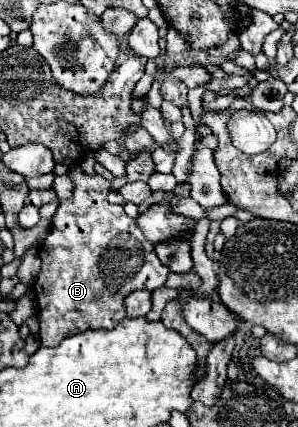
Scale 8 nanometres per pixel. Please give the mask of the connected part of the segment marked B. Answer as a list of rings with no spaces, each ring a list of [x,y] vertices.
[[[80,165],[68,169],[66,173],[74,181],[74,191],[70,199],[60,201],[54,217],[52,229],[44,243],[38,247],[38,257],[42,269],[32,285],[38,303],[38,323],[40,323],[40,343],[44,347],[56,347],[68,335],[84,333],[88,329],[110,329],[116,327],[126,317],[124,299],[138,289],[154,291],[160,287],[158,279],[166,279],[170,269],[160,263],[154,253],[154,245],[146,241],[136,219],[128,217],[122,205],[110,205],[106,195],[110,193],[110,181],[92,173],[84,173]]]

